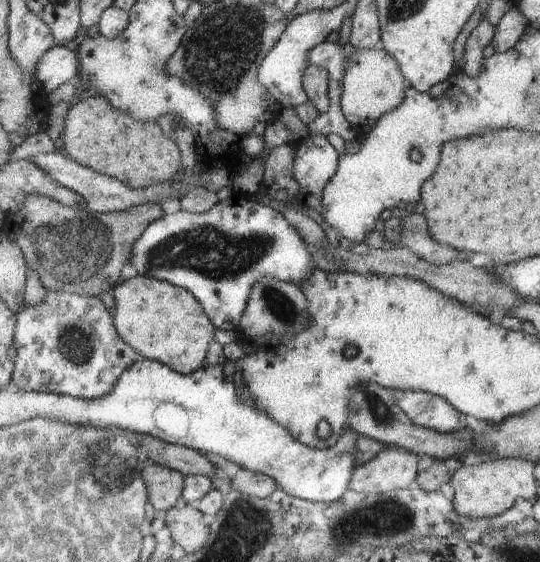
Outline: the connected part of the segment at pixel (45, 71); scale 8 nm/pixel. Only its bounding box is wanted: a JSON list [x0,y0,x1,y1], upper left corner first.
[35,44,81,95]

